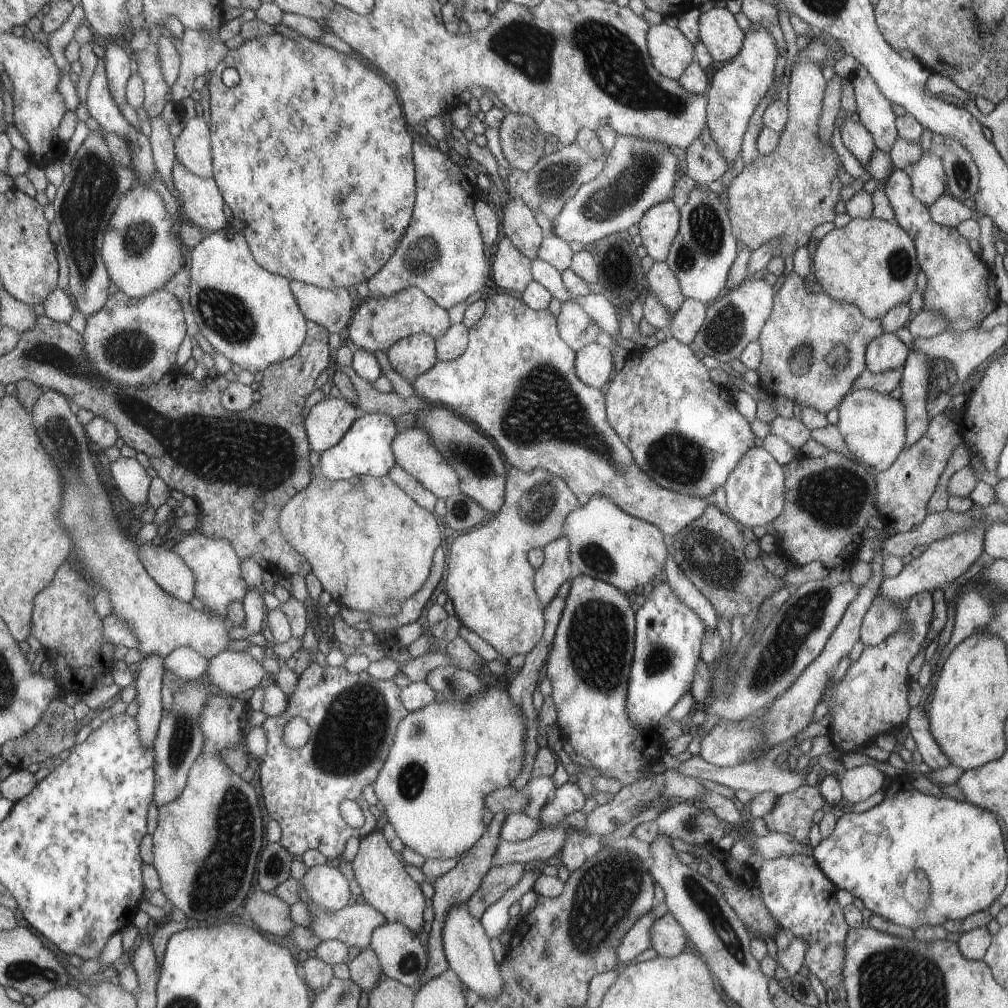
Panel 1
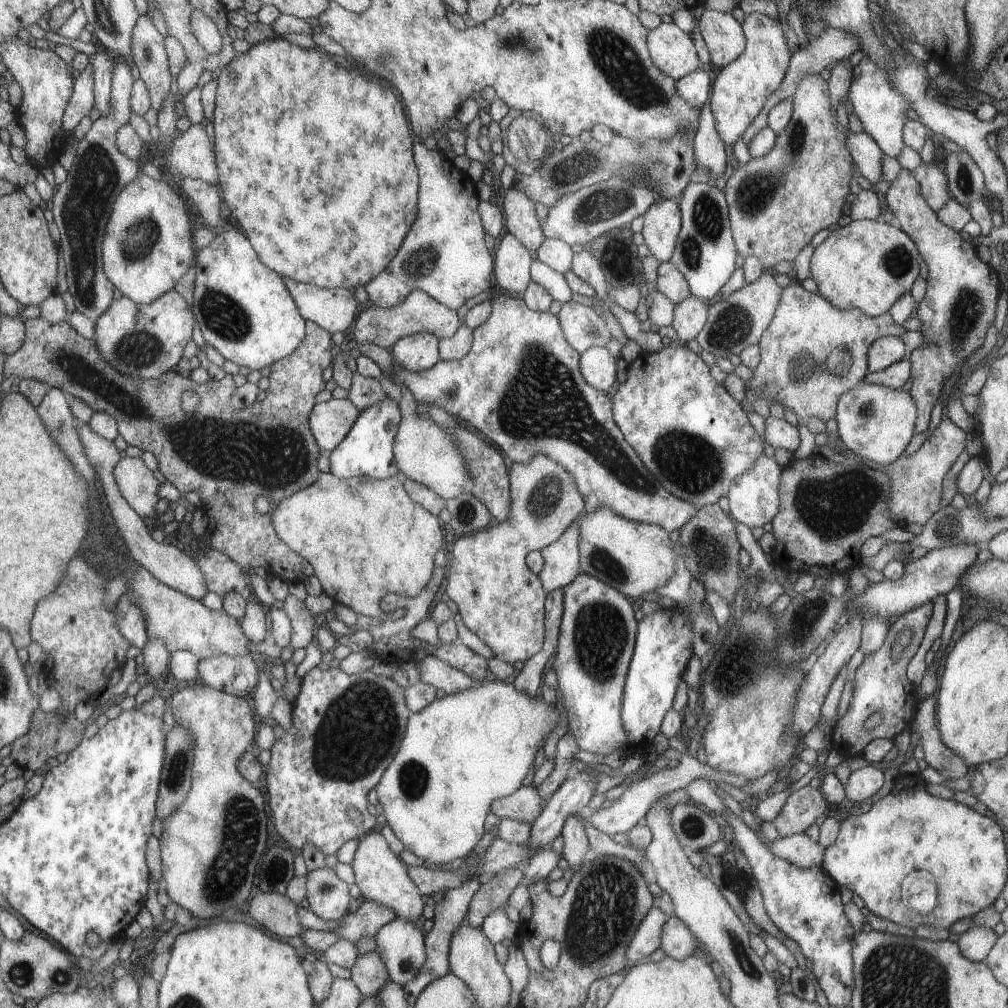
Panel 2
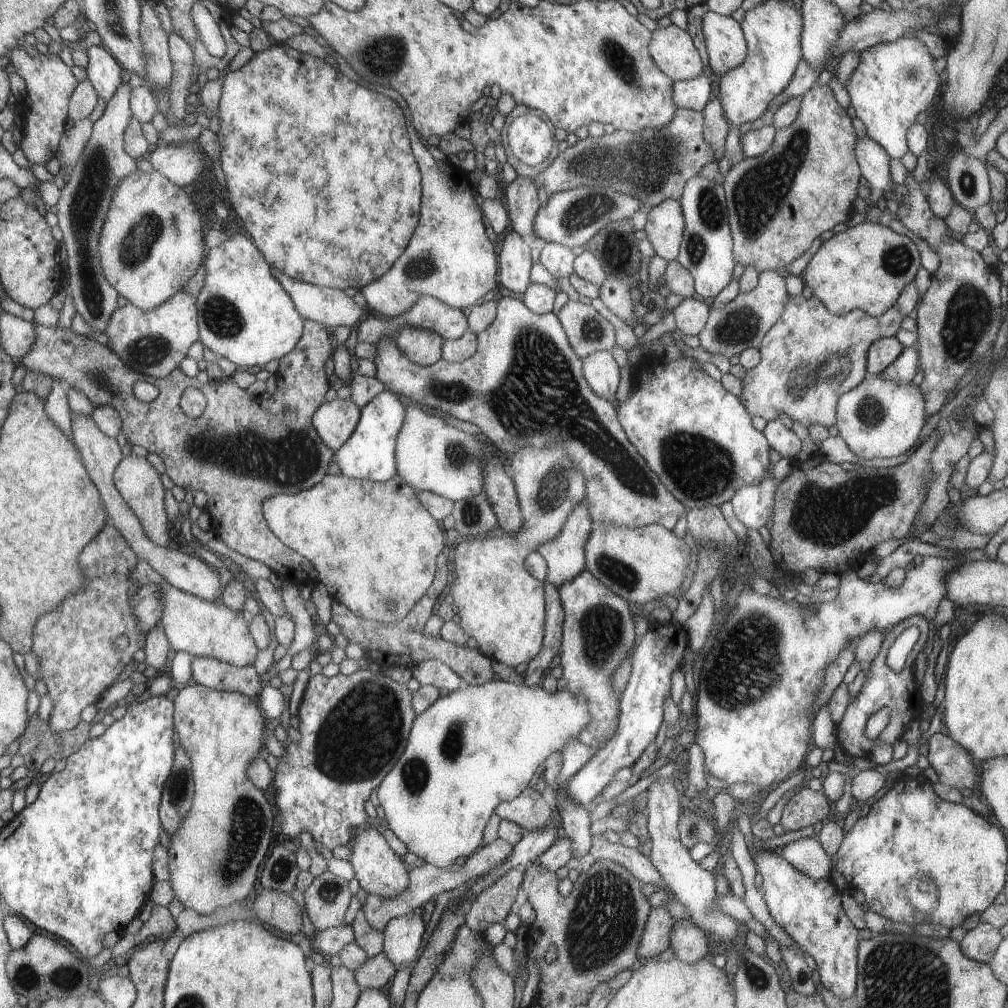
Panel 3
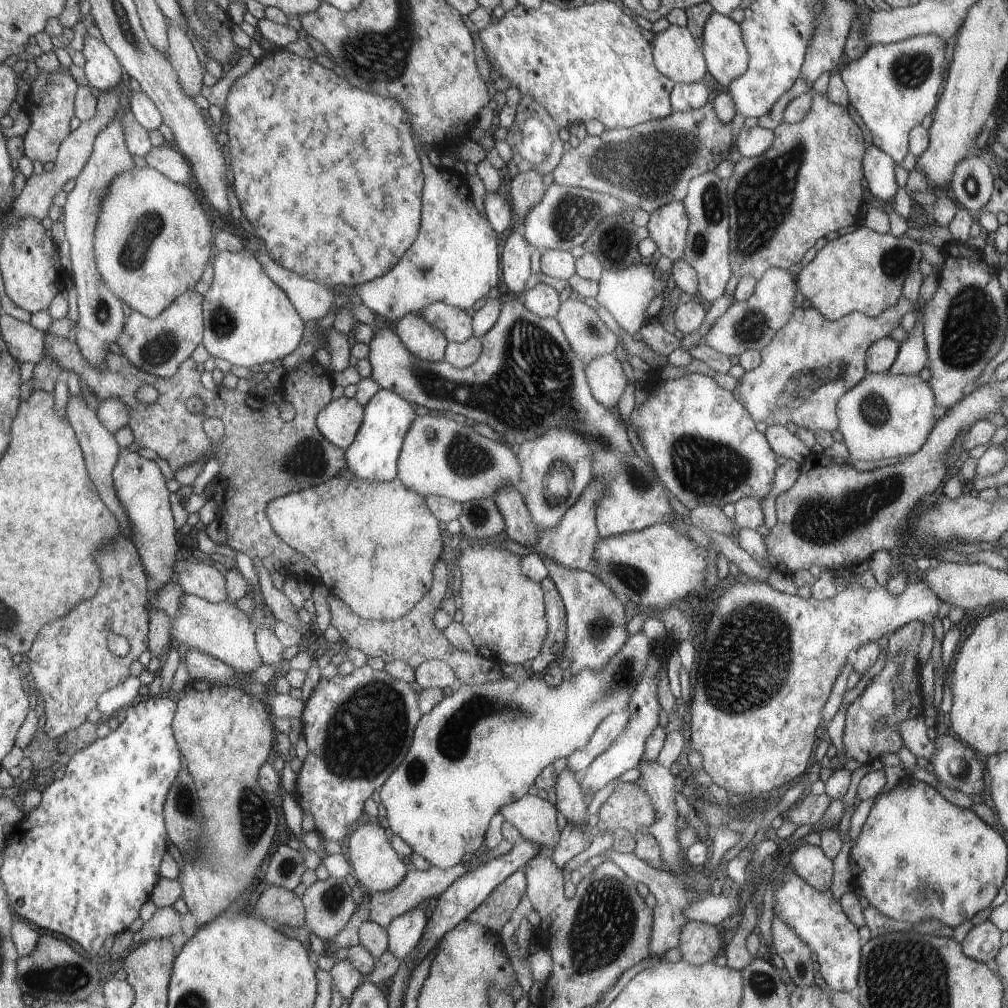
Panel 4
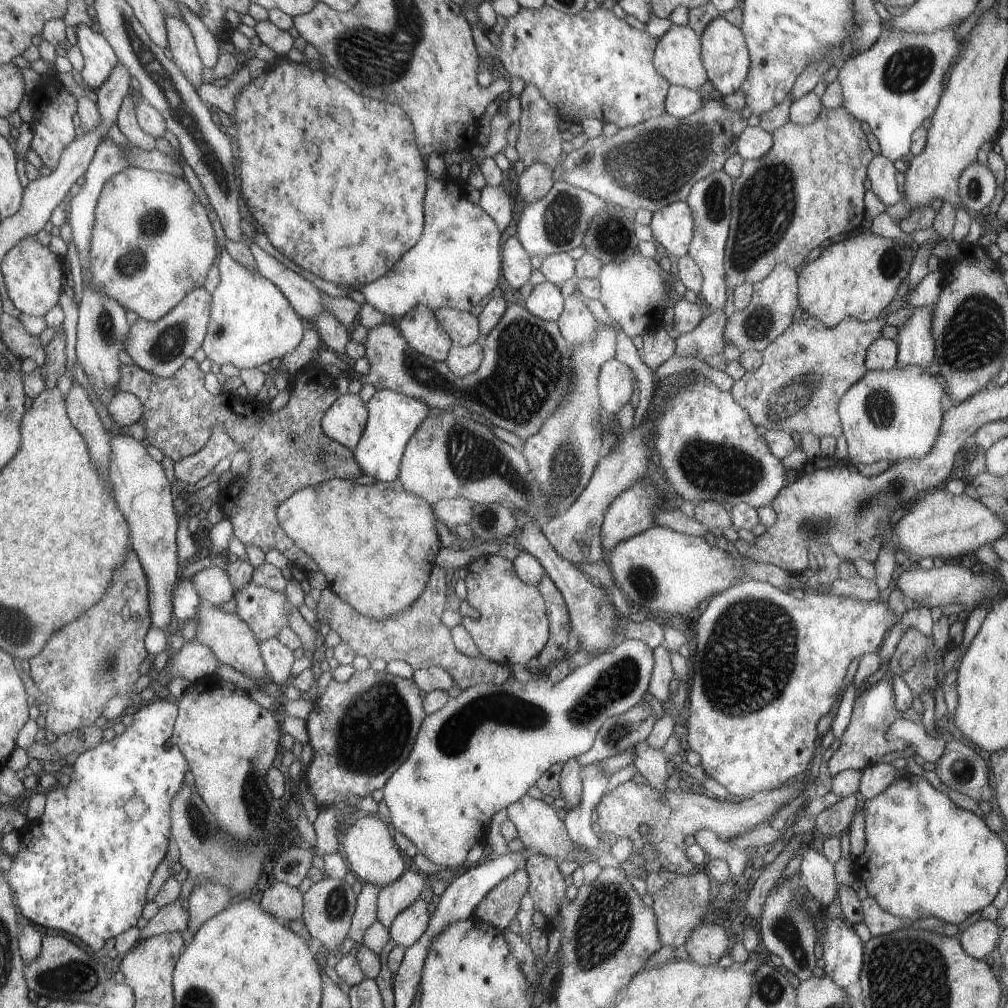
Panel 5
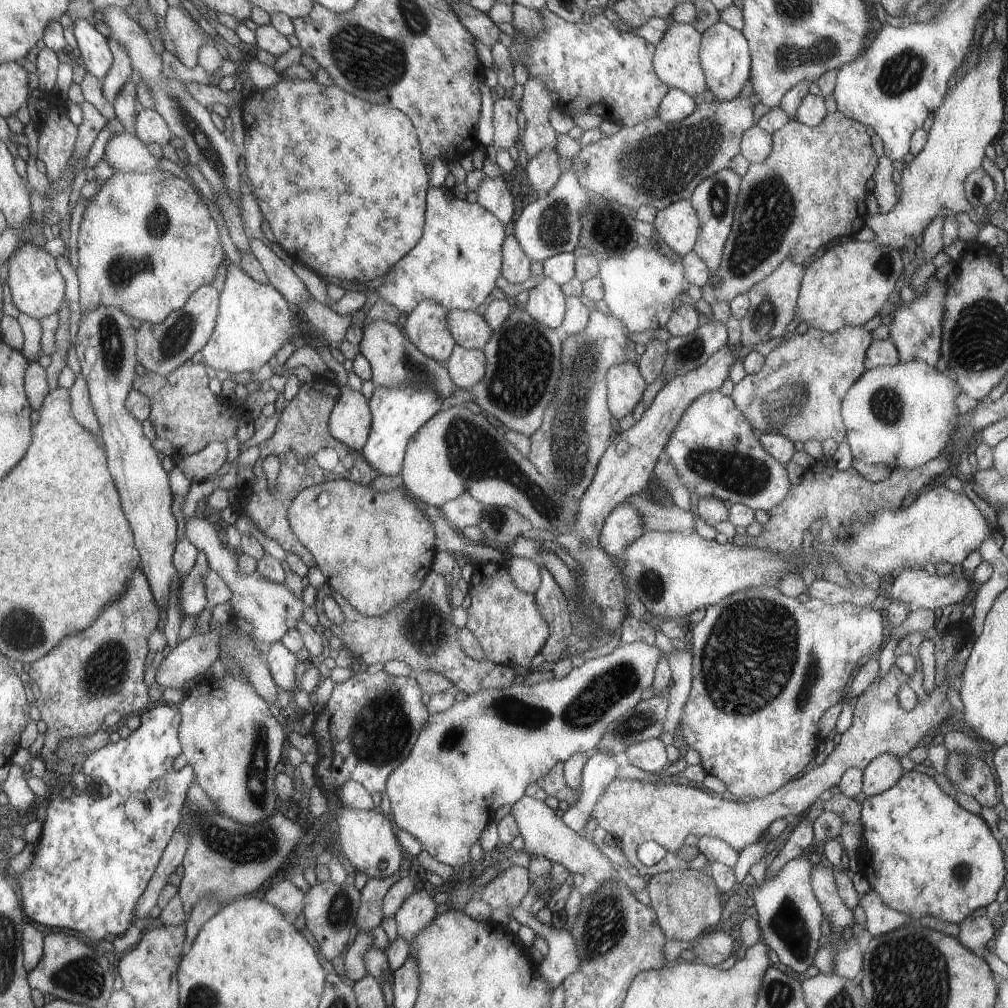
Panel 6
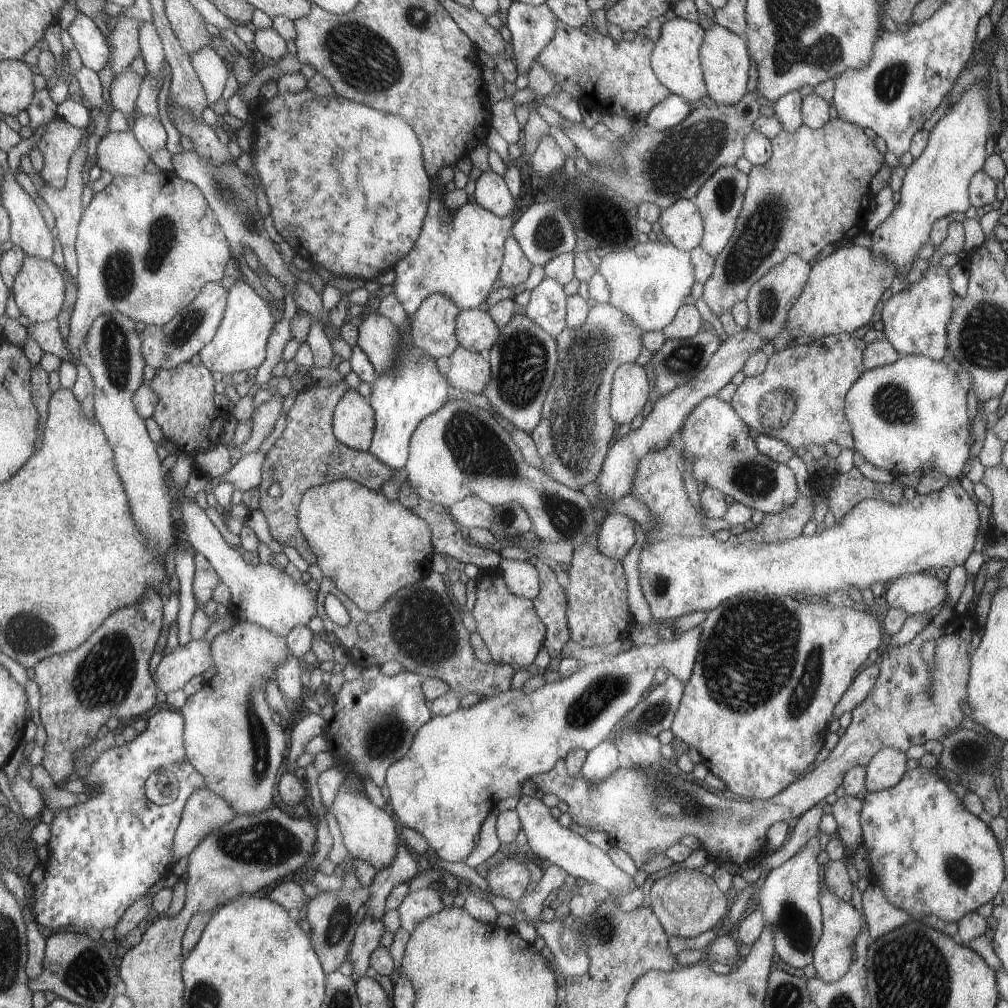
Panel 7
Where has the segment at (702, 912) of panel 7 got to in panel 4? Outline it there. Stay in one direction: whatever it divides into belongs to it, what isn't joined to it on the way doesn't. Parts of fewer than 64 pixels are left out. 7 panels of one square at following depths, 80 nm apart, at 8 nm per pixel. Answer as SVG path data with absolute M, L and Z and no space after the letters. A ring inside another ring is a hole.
M608 848L600 852L599 856L608 857L610 862L613 862L615 866L625 871L636 883L643 884L648 889L648 892L655 897L655 906L652 909L653 925L651 926L650 933L649 954L661 956L669 949L676 948L681 926L686 922L685 918L681 916L681 910L687 908L690 903L693 903L693 896L689 894L689 890L685 890L683 884L679 884L669 872L652 868L647 862L637 858L635 854L623 854L623 852L615 850L615 848Z

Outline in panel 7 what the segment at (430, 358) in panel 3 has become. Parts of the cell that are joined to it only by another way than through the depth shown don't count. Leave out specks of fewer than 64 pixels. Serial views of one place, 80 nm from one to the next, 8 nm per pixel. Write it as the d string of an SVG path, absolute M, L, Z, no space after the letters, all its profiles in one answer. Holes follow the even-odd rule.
M431 294L410 316L409 338L431 358L449 357L458 347L454 321L460 312L447 296Z

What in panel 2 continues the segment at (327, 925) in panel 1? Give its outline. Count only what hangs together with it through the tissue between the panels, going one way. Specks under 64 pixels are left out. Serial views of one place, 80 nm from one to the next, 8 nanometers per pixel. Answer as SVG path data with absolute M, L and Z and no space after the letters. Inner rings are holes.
M361 899L357 910L343 914L343 918L339 918L337 921L340 919L340 925L329 932L333 932L340 939L355 944L359 938L375 935L381 926L394 920L395 912L387 910L385 906L379 906L375 902Z

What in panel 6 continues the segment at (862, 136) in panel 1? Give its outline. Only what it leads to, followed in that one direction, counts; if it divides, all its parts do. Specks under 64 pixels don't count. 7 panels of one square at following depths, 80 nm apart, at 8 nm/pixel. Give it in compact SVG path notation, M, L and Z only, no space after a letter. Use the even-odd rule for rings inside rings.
M884 155L878 158L878 165L875 166L873 180L873 197L877 201L880 214L889 213L898 203L899 191L894 184L891 174L893 172L892 161Z

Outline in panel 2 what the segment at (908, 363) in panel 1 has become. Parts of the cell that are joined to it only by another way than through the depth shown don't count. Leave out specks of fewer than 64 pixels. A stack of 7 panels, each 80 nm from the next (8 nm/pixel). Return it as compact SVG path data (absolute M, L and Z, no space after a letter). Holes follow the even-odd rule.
M901 169L890 182L885 192L885 201L895 225L904 234L911 234L919 256L927 266L927 288L921 302L916 304L916 309L923 326L921 334L929 344L915 348L908 355L912 384L907 394L917 407L914 434L920 434L929 426L929 412L941 394L943 382L982 346L987 326L994 320L1001 285L998 273L977 258L975 250L971 248L972 244L962 240L959 231L939 222L938 216L921 196L916 173Z

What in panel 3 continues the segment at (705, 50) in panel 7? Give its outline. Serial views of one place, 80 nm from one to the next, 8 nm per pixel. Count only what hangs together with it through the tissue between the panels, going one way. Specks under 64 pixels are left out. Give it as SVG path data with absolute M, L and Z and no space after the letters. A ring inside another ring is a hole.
M712 11L702 17L701 30L704 38L708 66L721 75L733 66L739 66L746 58L746 40L741 24L731 16L717 15Z

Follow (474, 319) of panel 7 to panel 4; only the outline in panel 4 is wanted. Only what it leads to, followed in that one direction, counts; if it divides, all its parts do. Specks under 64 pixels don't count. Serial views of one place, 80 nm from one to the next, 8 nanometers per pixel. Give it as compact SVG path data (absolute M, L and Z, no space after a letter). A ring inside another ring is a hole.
M431 302L431 305L423 306L415 314L419 314L430 326L441 331L449 344L467 341L473 334L473 319L463 310L443 302Z

